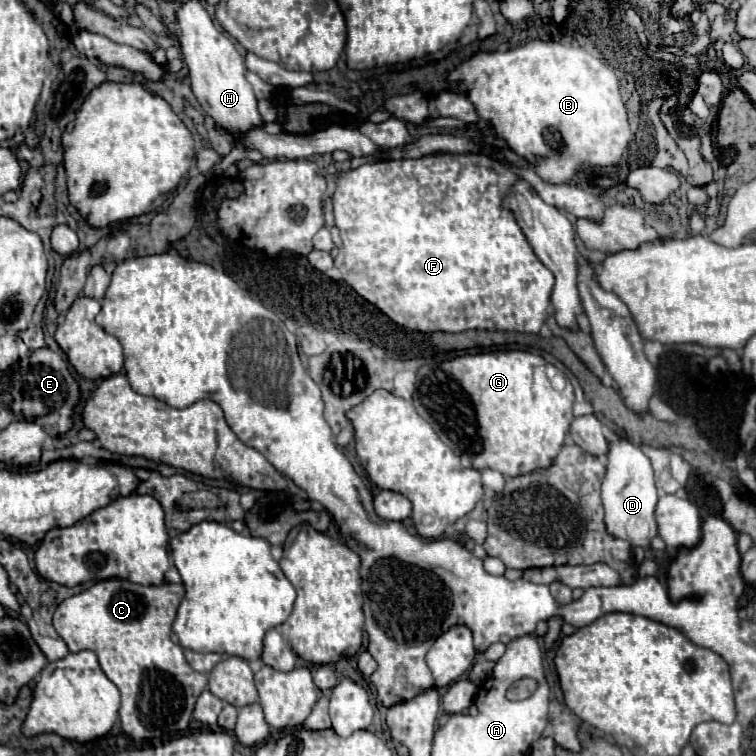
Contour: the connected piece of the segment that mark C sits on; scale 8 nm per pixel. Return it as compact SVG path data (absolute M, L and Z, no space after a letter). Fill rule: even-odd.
M101 580L91 588L65 598L53 616L53 626L57 634L65 640L71 652L93 650L99 656L101 670L121 692L121 728L127 736L135 740L159 738L165 734L187 730L197 696L207 686L207 676L195 672L185 660L183 648L171 640L171 626L177 616L177 608L185 596L183 584L163 582L159 586L143 586L131 580Z

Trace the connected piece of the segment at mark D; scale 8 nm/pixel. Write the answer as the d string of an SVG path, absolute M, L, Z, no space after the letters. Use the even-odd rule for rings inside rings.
M629 440L611 442L609 444L609 456L607 456L607 474L603 480L603 508L605 508L605 526L607 532L615 538L631 542L631 546L649 548L651 540L657 536L657 520L655 520L655 508L657 508L657 486L653 478L653 468L649 458L641 452L639 446L631 444Z

